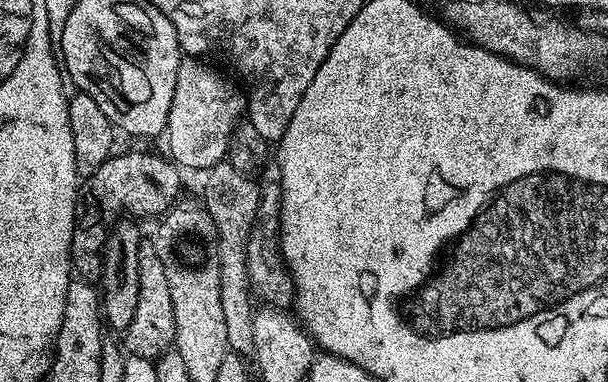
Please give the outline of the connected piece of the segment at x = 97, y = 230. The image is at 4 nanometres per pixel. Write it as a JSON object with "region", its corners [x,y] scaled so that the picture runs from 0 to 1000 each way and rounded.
{"region":[[[215,393],[211,403],[184,401],[181,414],[130,490],[130,524],[123,534],[123,594],[117,631],[117,694],[132,730],[151,743],[168,723],[169,652],[184,594],[211,555],[222,576],[253,573],[289,537],[288,516],[301,487],[296,437],[280,411],[240,403],[235,393]]]}

